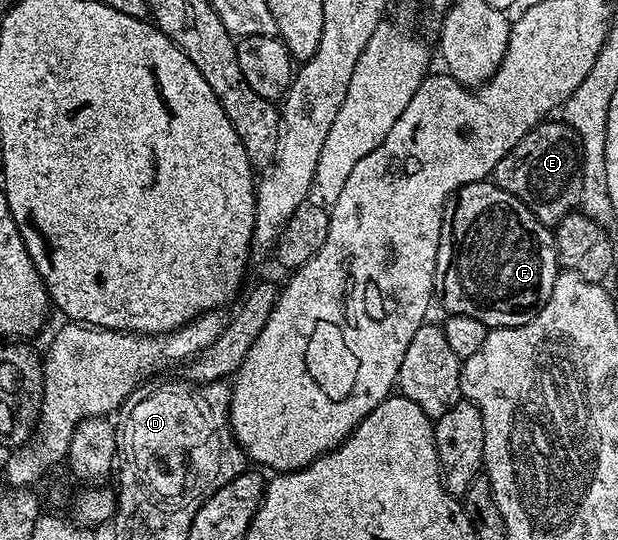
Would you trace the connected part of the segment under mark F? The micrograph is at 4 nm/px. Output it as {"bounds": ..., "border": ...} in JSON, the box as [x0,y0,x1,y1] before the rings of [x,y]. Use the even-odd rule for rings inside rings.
{"bounds":[433,180,558,328],"border":[[[486,180],[462,186],[456,197],[445,203],[433,289],[446,315],[471,316],[471,320],[479,320],[490,328],[522,326],[543,312],[543,304],[551,300],[551,288],[555,288],[558,273],[554,231],[539,221],[527,204],[499,188],[496,182]]]}

